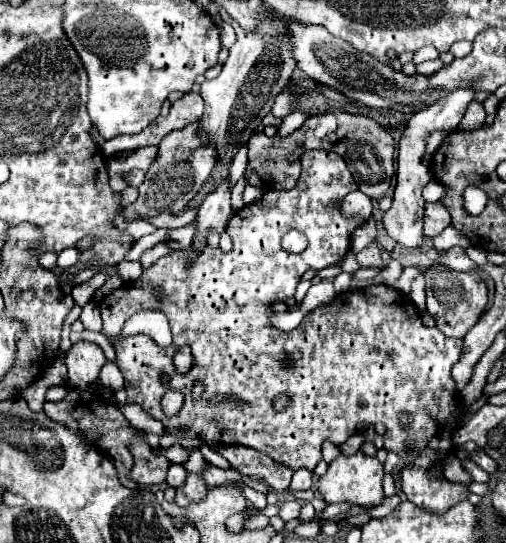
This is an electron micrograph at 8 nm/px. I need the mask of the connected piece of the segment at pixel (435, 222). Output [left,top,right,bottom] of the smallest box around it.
[425,202,451,238]

